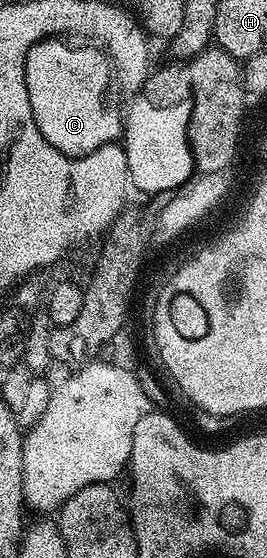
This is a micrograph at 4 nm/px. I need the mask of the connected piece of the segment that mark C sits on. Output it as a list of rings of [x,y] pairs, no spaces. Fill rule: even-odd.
[[[42,38],[28,48],[24,58],[26,94],[30,98],[32,113],[36,115],[36,123],[44,137],[63,155],[83,158],[89,152],[97,152],[99,148],[119,141],[122,136],[121,119],[116,119],[104,98],[112,68],[108,65],[107,58],[94,48],[79,48],[76,44],[52,39]]]

